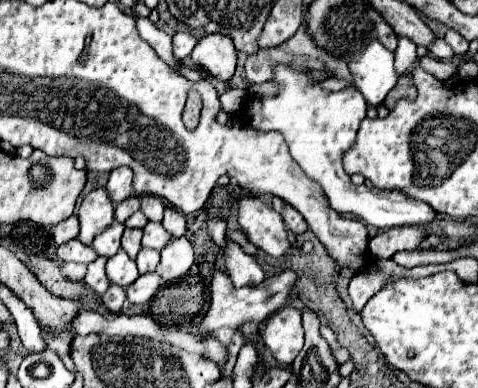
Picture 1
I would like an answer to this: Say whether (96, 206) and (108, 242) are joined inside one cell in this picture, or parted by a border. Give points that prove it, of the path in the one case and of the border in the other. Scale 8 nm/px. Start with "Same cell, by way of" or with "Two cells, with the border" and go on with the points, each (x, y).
Two cells, with the border (92, 245), (95, 236), (98, 236), (104, 229), (107, 229), (115, 221)

